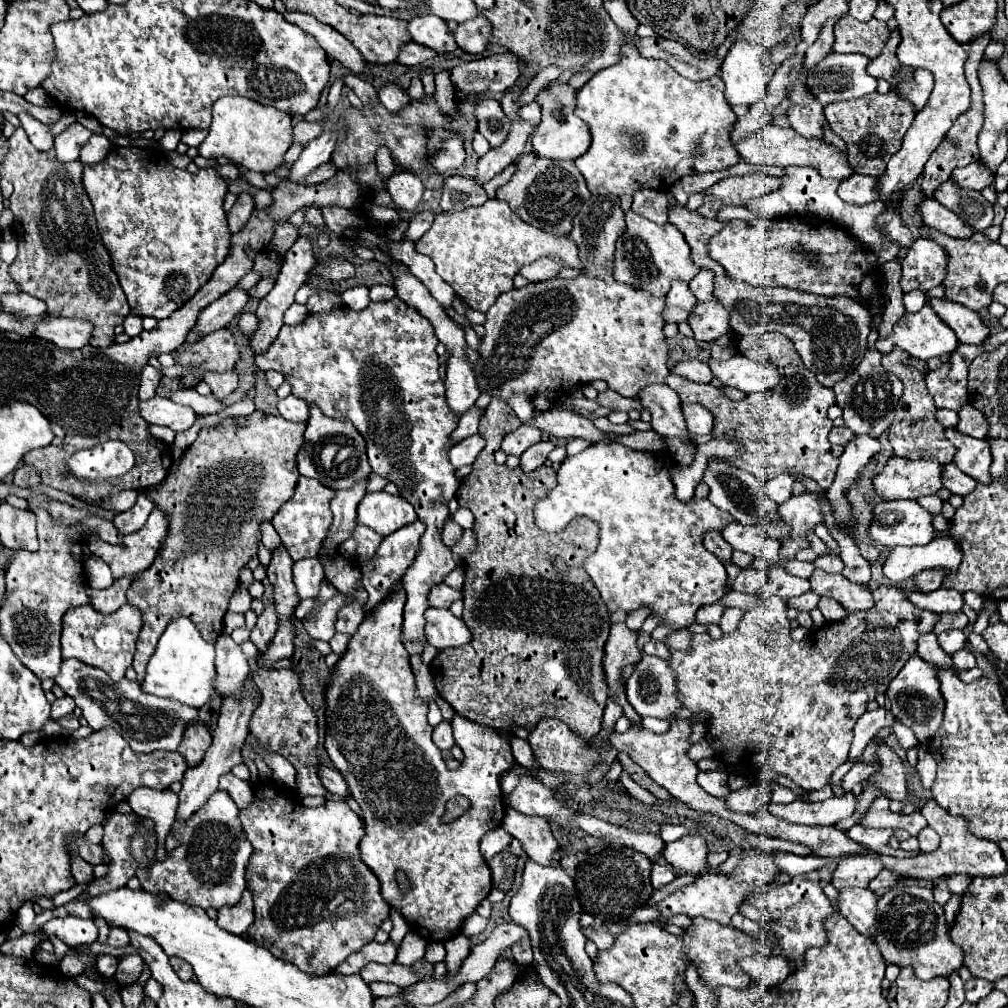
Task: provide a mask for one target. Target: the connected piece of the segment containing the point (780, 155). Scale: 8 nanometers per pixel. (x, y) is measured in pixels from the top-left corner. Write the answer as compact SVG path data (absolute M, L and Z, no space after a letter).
M769 124L761 128L761 132L755 132L753 136L747 136L737 144L737 152L745 162L753 162L757 166L813 166L823 178L835 178L835 180L845 180L853 174L851 166L847 164L847 158L841 148L829 144L829 142L819 142L819 140L809 140L799 136L793 128L779 128L775 124Z

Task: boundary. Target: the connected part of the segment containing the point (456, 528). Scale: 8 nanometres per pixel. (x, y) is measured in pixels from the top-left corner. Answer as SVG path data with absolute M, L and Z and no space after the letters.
M449 520L449 522L445 524L445 528L443 528L443 544L445 544L447 548L451 548L451 542L459 540L461 534L463 534L463 528L461 528L459 524L455 524L453 520Z

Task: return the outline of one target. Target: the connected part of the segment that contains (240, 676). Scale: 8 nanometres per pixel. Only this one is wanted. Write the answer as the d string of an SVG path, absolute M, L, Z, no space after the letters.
M225 634L217 638L215 650L217 650L217 658L215 658L217 676L213 680L213 688L221 698L239 700L243 682L249 674L247 658L243 656L239 644L235 644L231 636L225 636Z

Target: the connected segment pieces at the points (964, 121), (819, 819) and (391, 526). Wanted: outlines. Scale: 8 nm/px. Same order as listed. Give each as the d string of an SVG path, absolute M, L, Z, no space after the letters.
M987 32L987 34L983 34L981 38L973 40L973 44L967 44L967 46L965 46L965 50L967 50L967 54L969 54L969 58L967 58L967 62L965 62L965 76L967 76L967 82L969 82L969 86L971 86L971 110L965 112L965 114L953 124L953 128L947 132L947 138L939 144L939 148L937 148L937 150L933 152L933 156L927 160L925 172L923 172L923 180L921 180L923 194L927 194L927 196L933 196L935 188L937 188L941 182L949 180L953 168L957 168L957 166L967 166L967 164L973 164L973 162L979 160L977 134L981 132L981 126L983 126L983 98L981 98L981 86L979 86L979 78L977 78L977 66L979 66L979 62L981 62L981 58L983 58L983 50L985 50L985 46L991 42L991 38L993 38L991 32Z
M853 792L845 794L843 798L829 798L825 802L817 804L805 804L805 802L791 802L791 804L775 804L769 802L767 808L777 818L799 822L799 824L837 824L843 818L849 818L855 812L857 798Z
M387 492L365 494L357 506L357 524L369 526L381 536L389 536L413 520L417 520L413 506L401 496L391 496Z

